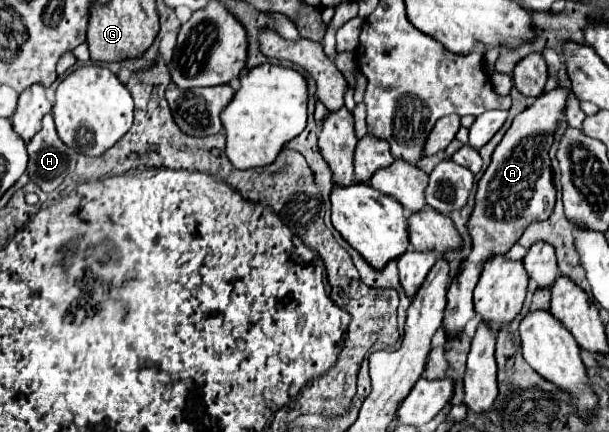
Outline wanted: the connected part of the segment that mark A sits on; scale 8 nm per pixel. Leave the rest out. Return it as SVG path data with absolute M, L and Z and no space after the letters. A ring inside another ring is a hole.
M561 86L537 96L527 110L515 116L511 128L505 132L503 140L495 148L491 164L479 180L475 208L469 218L469 234L473 238L473 250L447 290L443 326L449 334L461 332L465 324L471 318L475 318L473 288L477 286L477 276L481 276L481 268L485 260L509 252L529 224L547 220L551 216L555 208L557 190L553 186L549 148L553 144L553 136L563 118L565 108L567 108L567 90ZM505 206L509 206L509 220Z

